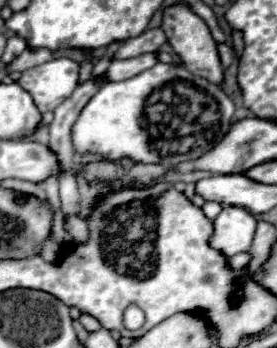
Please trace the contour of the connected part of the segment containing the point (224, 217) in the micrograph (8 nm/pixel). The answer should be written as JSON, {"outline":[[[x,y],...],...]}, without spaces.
{"outline":[[[224,206],[212,224],[214,234],[210,236],[208,244],[214,250],[222,252],[226,258],[250,250],[256,232],[256,218],[246,208]]]}

